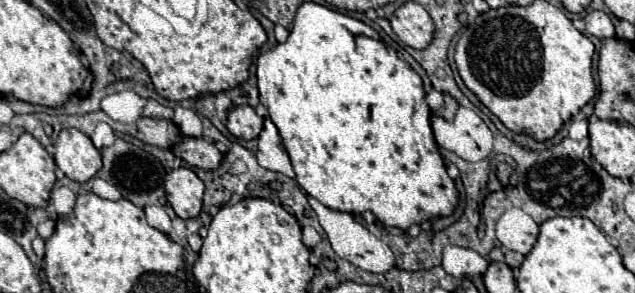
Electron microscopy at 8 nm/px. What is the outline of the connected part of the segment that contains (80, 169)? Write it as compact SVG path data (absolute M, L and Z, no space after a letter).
M76 128L62 130L54 148L56 166L74 182L88 182L102 168L100 150L96 150L92 140Z

